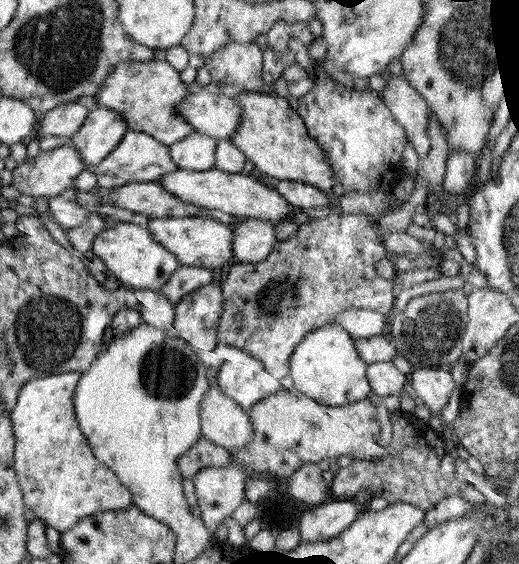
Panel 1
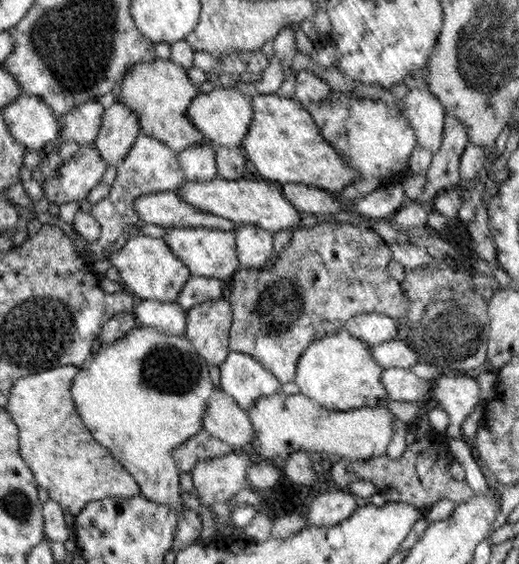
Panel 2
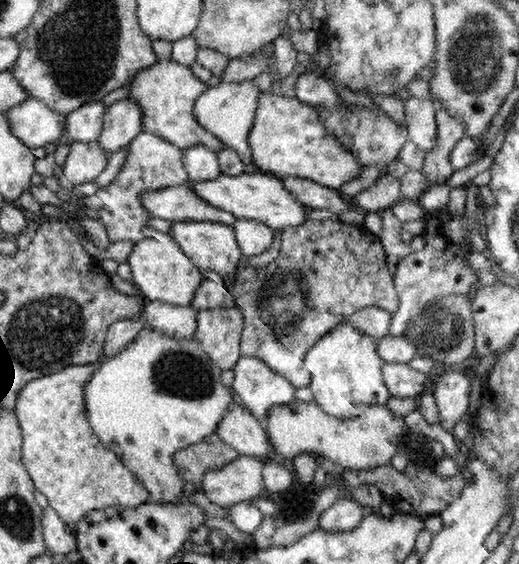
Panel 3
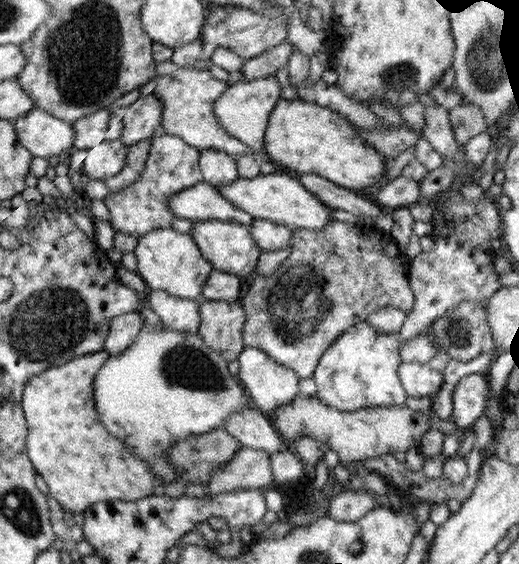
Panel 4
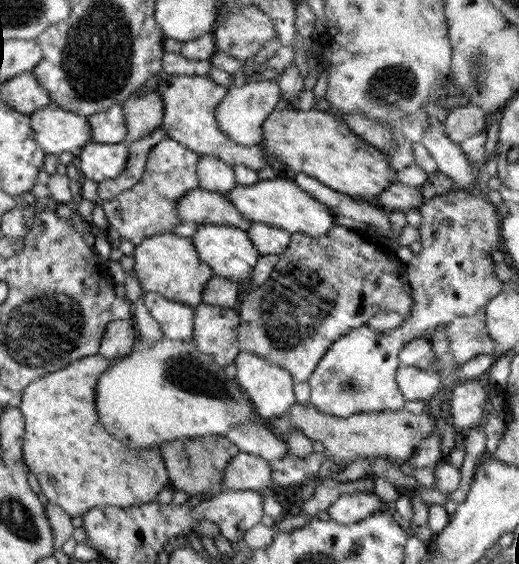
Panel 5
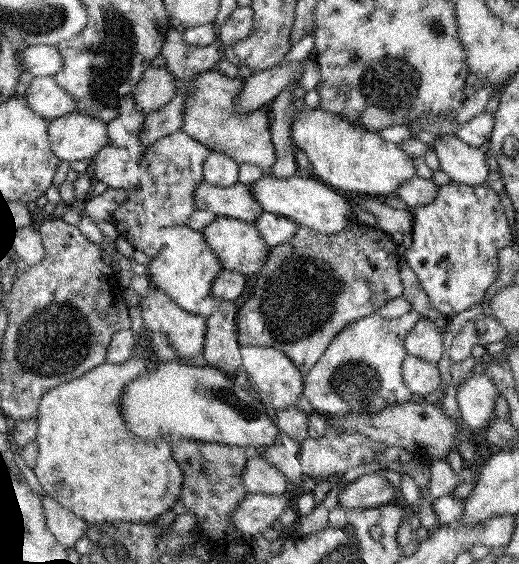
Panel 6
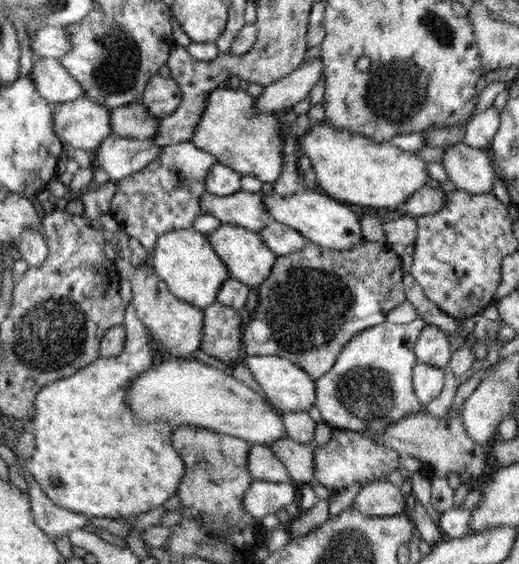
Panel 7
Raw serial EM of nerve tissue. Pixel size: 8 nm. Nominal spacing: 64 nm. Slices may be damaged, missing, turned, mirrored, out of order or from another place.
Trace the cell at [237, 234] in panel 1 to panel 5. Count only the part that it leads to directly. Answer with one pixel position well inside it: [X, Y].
[269, 240]

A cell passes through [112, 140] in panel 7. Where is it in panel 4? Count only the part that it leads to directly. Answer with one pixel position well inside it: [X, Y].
[101, 161]

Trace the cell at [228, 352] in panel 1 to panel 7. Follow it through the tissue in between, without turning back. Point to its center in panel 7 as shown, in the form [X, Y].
[290, 389]

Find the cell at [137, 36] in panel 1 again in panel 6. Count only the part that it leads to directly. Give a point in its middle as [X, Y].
[192, 0]

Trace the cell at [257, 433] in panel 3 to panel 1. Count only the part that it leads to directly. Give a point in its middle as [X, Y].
[225, 422]

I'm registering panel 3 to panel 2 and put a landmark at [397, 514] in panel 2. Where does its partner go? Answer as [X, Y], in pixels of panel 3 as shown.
[400, 525]

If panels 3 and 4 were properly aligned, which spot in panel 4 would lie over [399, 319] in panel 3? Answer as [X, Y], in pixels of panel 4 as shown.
[411, 320]

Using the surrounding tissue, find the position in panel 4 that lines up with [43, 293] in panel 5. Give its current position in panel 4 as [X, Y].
[50, 289]

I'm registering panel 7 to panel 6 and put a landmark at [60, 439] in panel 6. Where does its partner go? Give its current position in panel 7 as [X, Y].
[51, 434]

